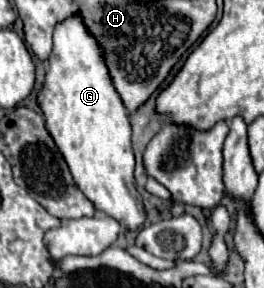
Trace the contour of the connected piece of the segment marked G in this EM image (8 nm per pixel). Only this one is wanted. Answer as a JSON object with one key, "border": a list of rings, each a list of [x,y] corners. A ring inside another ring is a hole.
{"border":[[[72,16],[64,22],[60,22],[54,30],[54,50],[48,60],[50,68],[46,72],[44,88],[38,94],[38,104],[44,112],[46,126],[62,152],[74,182],[82,190],[82,194],[94,204],[96,210],[116,218],[126,232],[138,230],[146,222],[146,210],[142,204],[142,196],[134,182],[134,154],[130,144],[130,120],[126,114],[126,108],[114,90],[114,84],[110,80],[108,68],[104,64],[104,52],[98,46],[98,42],[88,34],[84,28],[80,16]]]}

